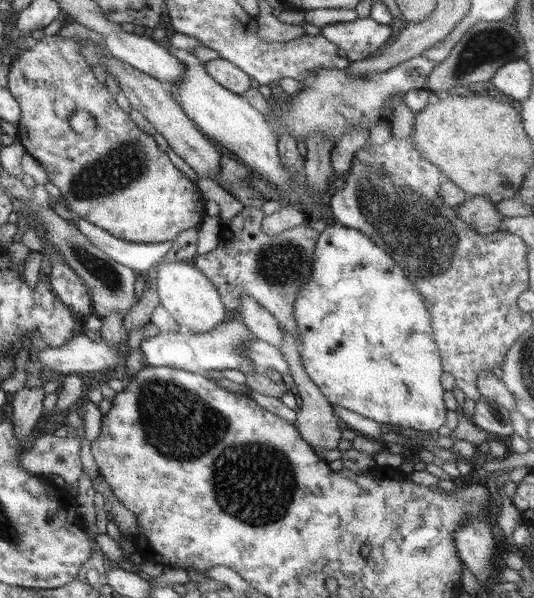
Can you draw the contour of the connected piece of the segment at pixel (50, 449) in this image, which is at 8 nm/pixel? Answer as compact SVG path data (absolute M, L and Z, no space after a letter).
M54 434L36 435L32 441L30 449L22 451L18 458L20 468L27 473L42 477L50 477L52 474L58 474L69 485L69 493L75 496L79 489L77 487L78 480L81 478L83 467L80 460L80 441L78 438L70 436L58 437Z

